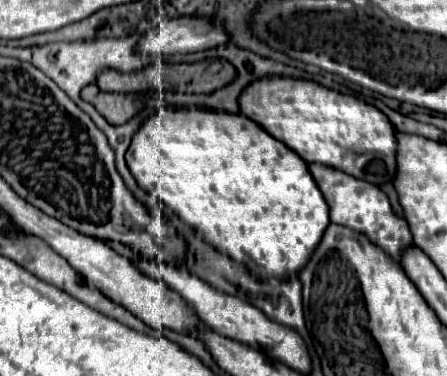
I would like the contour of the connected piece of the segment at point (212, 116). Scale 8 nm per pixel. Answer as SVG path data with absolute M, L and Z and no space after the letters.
M161 108L135 132L133 144L129 146L129 152L127 152L127 164L129 164L129 170L133 172L137 184L141 184L141 188L145 188L145 192L157 196L187 226L191 226L203 242L211 244L221 254L227 254L231 260L243 264L249 270L249 274L257 280L285 280L285 276L297 276L297 272L301 268L305 268L305 260L309 260L309 256L313 256L313 248L317 248L325 228L329 226L329 208L325 208L321 190L317 188L317 184L313 184L313 176L307 168L307 162L303 158L299 158L295 152L291 152L291 148L287 148L283 142L269 136L259 124L255 124L253 120L249 120L241 114Z

